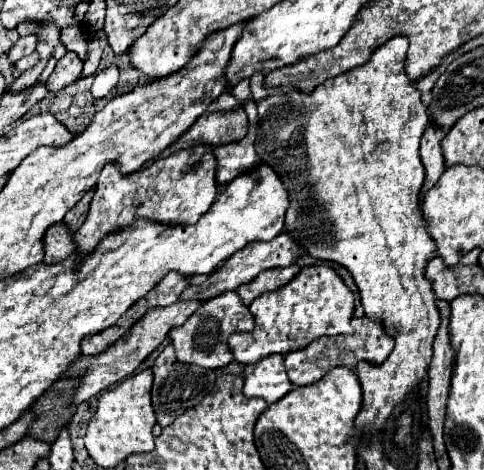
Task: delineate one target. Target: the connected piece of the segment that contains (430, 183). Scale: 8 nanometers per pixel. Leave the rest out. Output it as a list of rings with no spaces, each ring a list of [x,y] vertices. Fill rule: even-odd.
[[[430,123],[428,129],[422,135],[422,143],[420,143],[420,159],[426,167],[426,181],[422,187],[422,195],[434,187],[434,183],[440,179],[440,175],[444,173],[444,157],[442,157],[442,149],[440,149],[440,141],[444,139],[446,131],[442,127],[436,127],[436,123]]]

